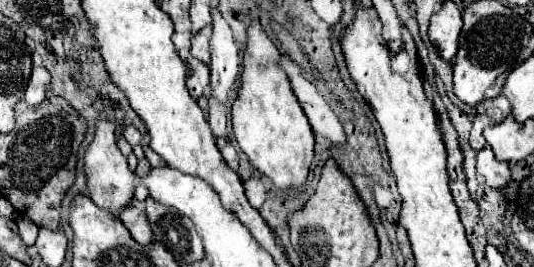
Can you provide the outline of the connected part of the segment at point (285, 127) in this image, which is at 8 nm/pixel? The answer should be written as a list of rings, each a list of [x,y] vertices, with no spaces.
[[[255,19],[247,27],[247,47],[243,55],[243,73],[237,99],[233,101],[233,131],[239,147],[251,165],[265,173],[275,187],[301,187],[313,161],[313,131],[291,91],[291,83],[279,65],[281,53]]]

